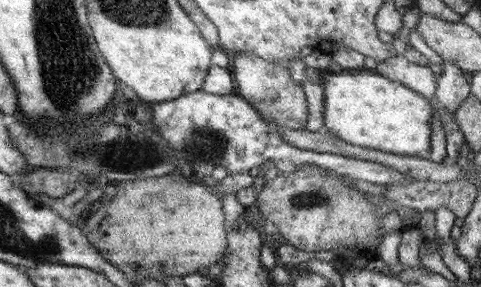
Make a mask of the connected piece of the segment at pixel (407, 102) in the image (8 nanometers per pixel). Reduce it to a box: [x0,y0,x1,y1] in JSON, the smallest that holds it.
[322,70,433,157]

